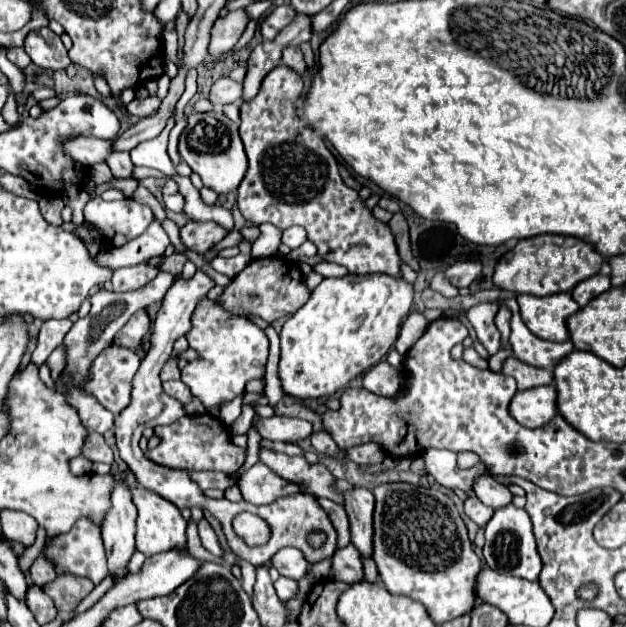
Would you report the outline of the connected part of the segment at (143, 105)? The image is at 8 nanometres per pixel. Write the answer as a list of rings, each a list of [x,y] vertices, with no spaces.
[[[148,96],[148,98],[136,98],[132,100],[126,108],[132,116],[138,116],[138,118],[146,118],[146,116],[152,116],[158,112],[162,100],[158,96]]]

